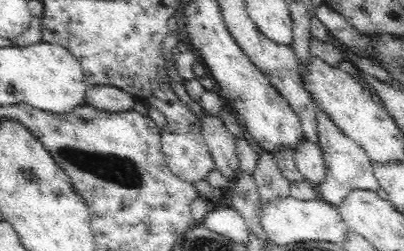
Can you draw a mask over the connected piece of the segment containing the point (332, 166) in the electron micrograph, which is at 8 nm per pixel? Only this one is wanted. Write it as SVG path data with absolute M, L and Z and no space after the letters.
M311 95L315 105L316 121L318 124L319 146L324 159L326 170L325 182L318 186L317 196L325 202L338 207L352 190L370 190L377 192L379 183L374 175L373 162L366 156L366 153L351 138L349 138L333 122L324 108L318 106L315 97Z

